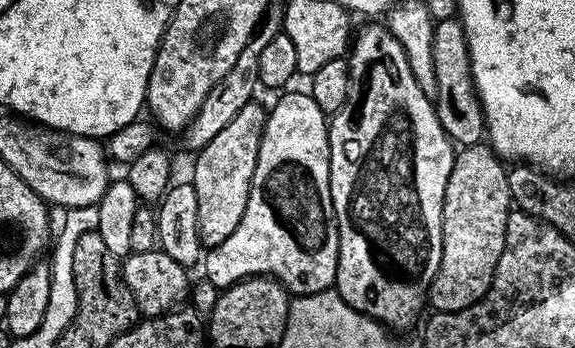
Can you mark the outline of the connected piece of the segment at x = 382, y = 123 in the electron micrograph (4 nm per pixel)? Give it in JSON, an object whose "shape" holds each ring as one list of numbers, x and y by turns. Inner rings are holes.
{"shape":[[385,26,366,27,362,32,357,32,352,43,352,71,355,76,366,75,366,88,362,91,362,100,358,104,347,101,342,108,333,115,328,123,330,136,330,192,334,206,334,224,338,226,338,268,334,278,334,287,338,295,348,306,356,309,362,315,367,315,375,323,382,324,383,328,410,327,418,318,423,318,422,310,428,307,428,292,436,273,442,264,442,206,444,205,444,189,448,185,448,177,452,173,455,146,446,137,442,130,438,115,434,112,431,96,420,89,412,69,408,65,406,54,398,48]]}

